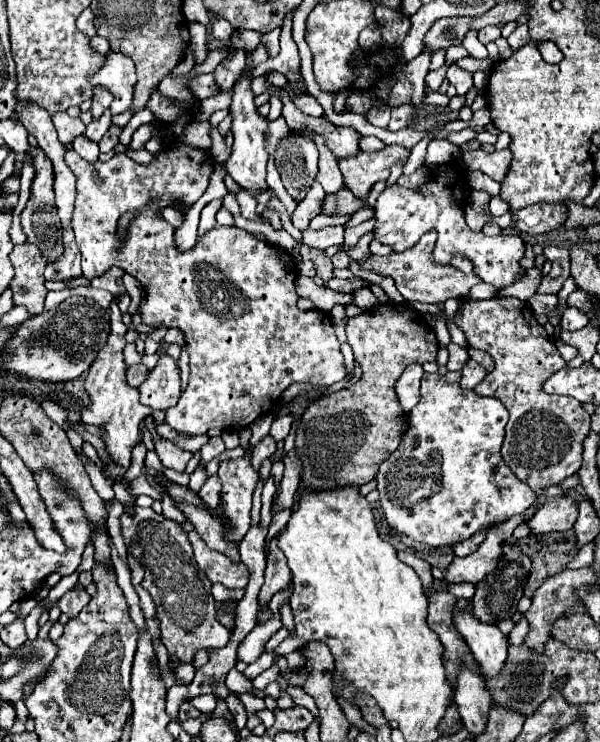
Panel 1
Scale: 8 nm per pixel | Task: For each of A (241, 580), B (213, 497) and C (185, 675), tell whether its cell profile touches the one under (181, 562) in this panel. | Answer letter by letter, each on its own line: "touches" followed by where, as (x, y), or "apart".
A: touches (196, 562)
B: apart
C: touches (183, 664)

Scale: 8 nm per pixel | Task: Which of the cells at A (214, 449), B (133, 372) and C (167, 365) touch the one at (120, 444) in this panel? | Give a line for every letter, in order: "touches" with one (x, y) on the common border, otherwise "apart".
A: apart
B: touches (127, 380)
C: touches (143, 403)

